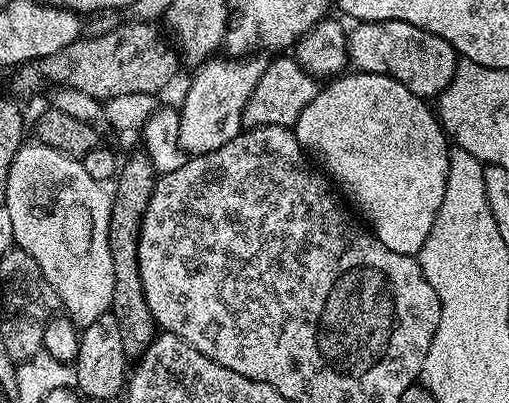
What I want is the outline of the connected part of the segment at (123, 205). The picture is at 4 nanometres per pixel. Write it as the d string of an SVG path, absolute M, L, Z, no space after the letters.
M137 149L134 155L124 156L111 194L111 221L109 240L111 241L111 261L115 261L115 293L111 313L119 321L119 333L123 333L126 356L137 357L149 348L149 343L158 334L157 322L153 319L147 297L143 293L143 281L139 277L139 237L151 193L158 181L158 173L151 165L144 150Z

